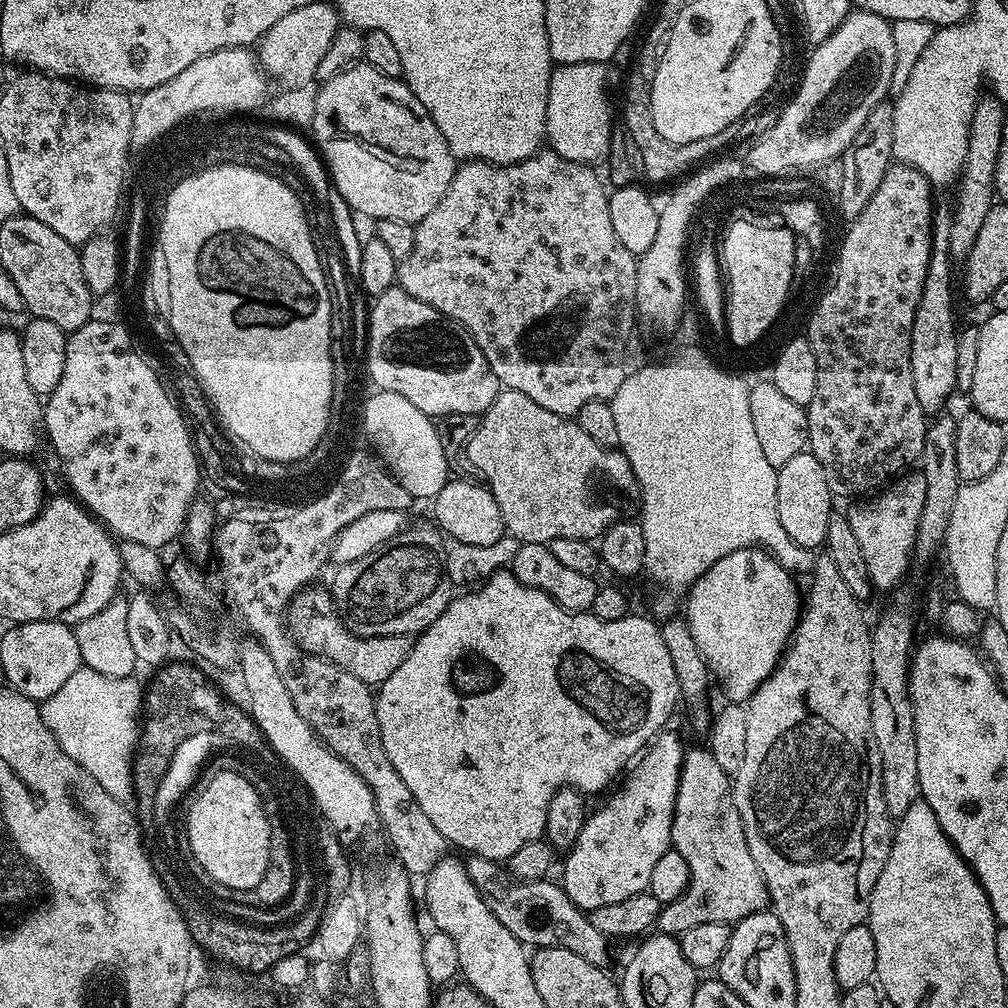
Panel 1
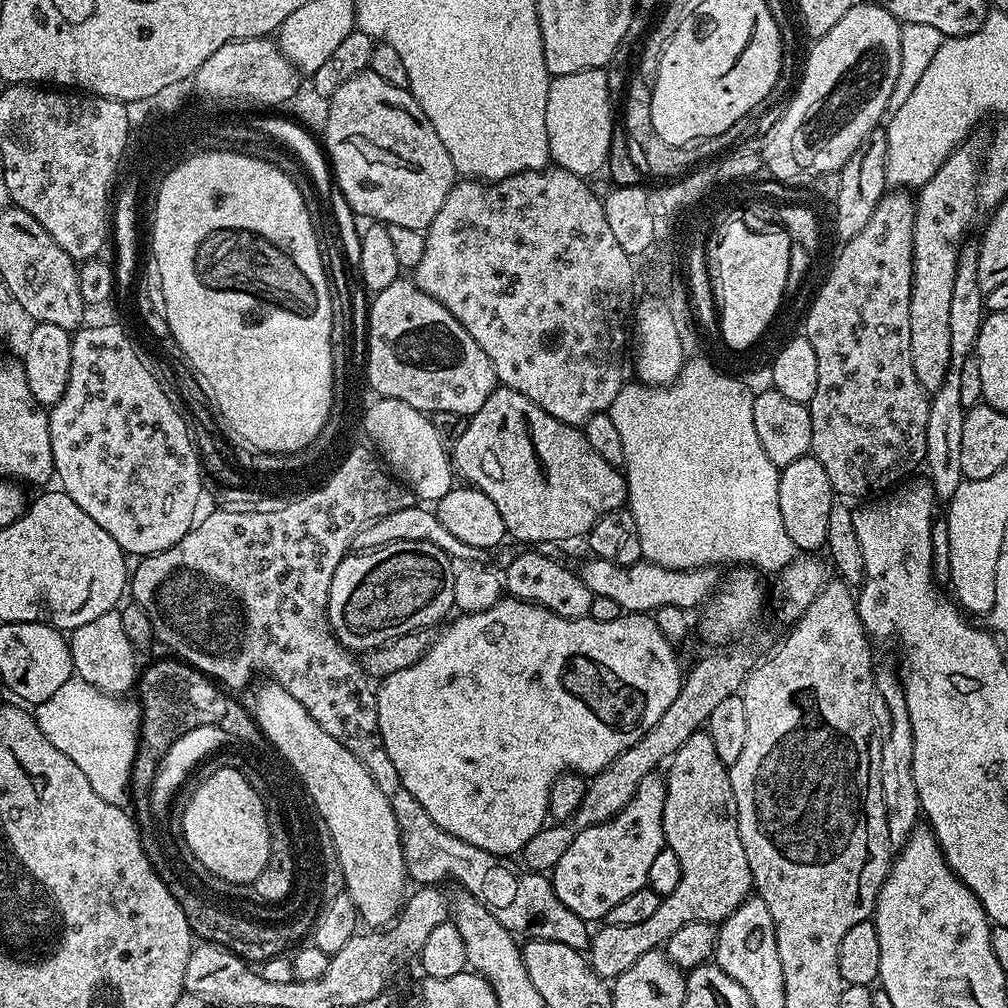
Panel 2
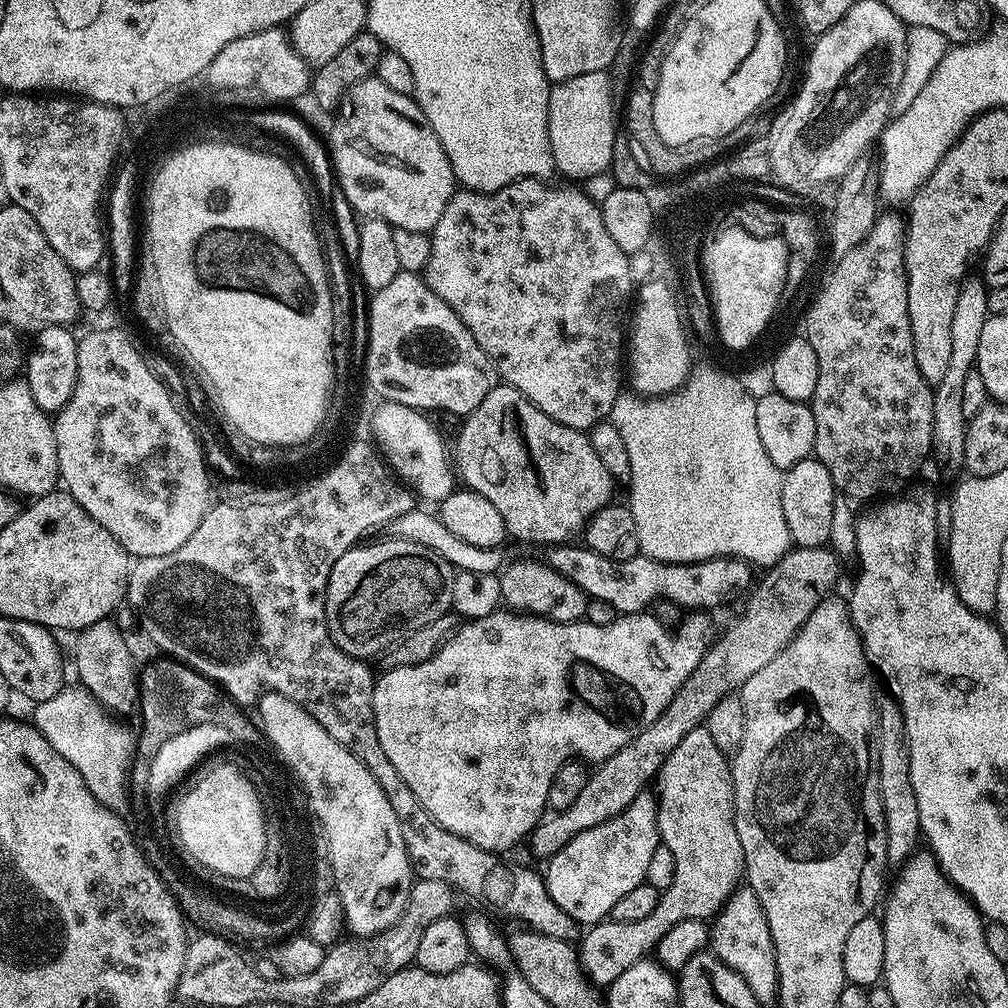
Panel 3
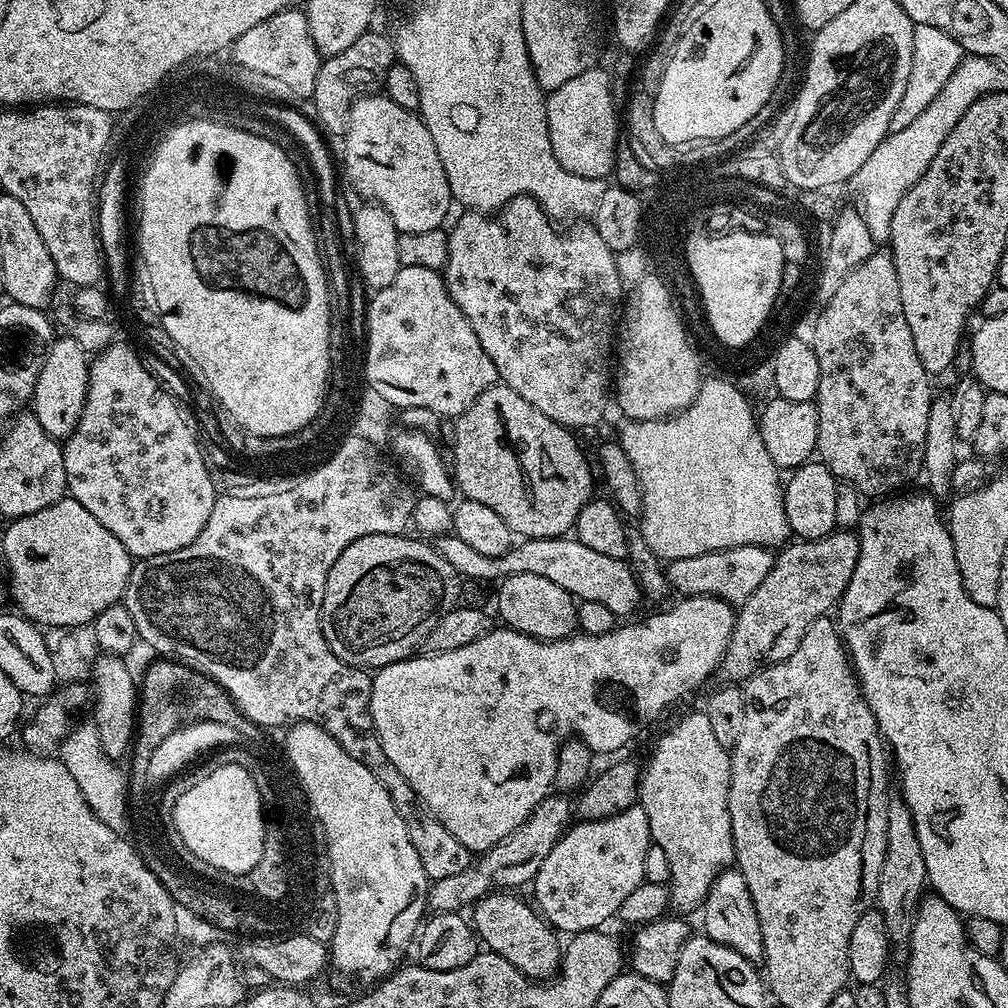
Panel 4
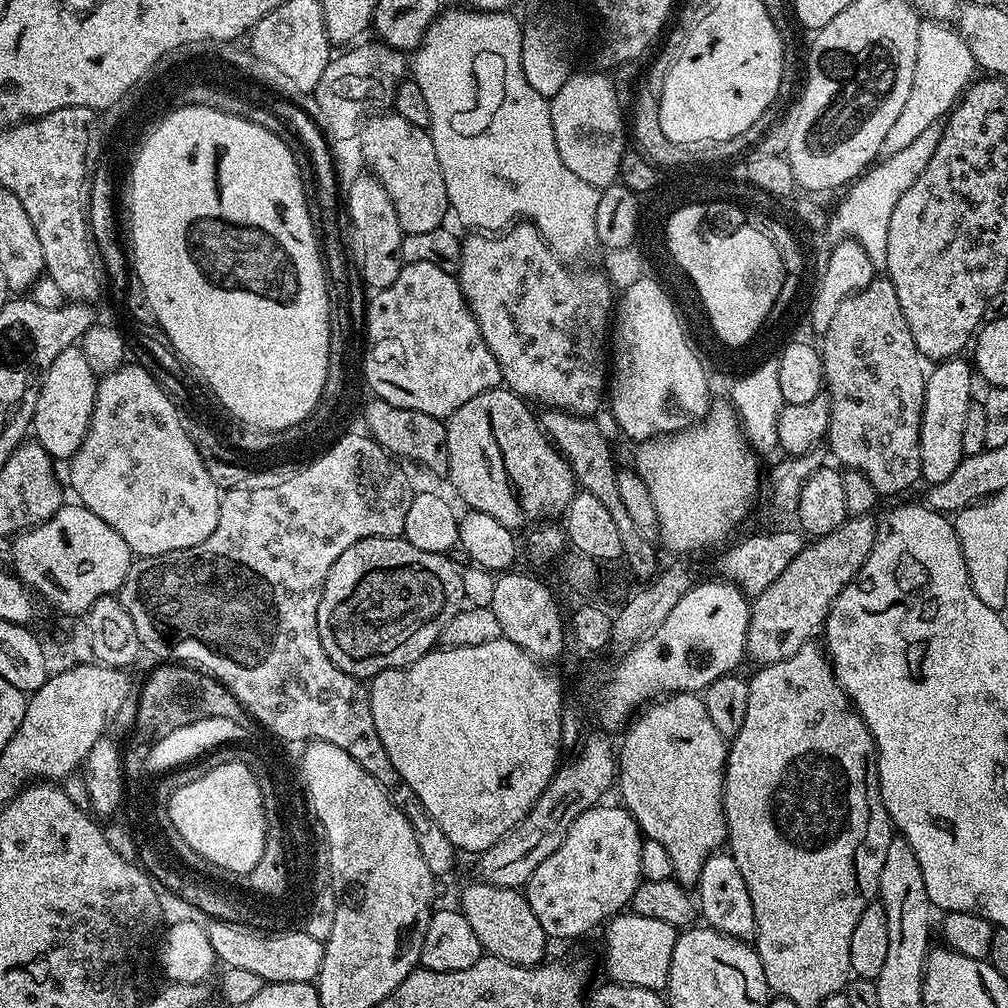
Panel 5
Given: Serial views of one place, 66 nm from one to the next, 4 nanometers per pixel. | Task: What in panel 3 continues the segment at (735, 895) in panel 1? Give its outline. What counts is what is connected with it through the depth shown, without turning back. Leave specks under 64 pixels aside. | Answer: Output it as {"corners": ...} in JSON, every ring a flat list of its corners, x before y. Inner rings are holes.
{"corners":[[707,727,690,730,690,734,674,746,654,781,654,795,660,843,674,854,674,882,660,893,658,906,654,906,648,917,638,922,602,920,579,937,580,967,596,986,607,986,616,981,618,974,626,974,626,970,645,959,678,922,711,921,742,884,744,855,742,842,738,842,732,766,729,757,714,746]]}

